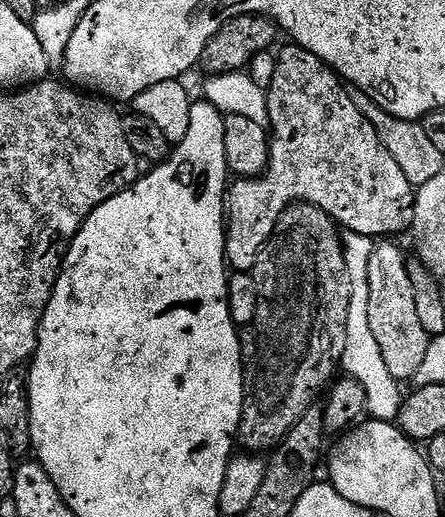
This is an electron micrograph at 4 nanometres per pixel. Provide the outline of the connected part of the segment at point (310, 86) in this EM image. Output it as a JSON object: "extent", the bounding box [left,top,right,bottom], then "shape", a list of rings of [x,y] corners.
{"extent":[225,43,416,272],"shape":[[[288,43],[288,48],[278,49],[273,70],[273,82],[267,88],[269,110],[269,139],[271,153],[267,168],[260,176],[239,178],[230,185],[225,197],[225,231],[227,234],[227,262],[236,272],[251,272],[259,252],[275,233],[281,214],[296,202],[315,204],[339,225],[340,229],[372,238],[395,238],[398,232],[406,233],[413,222],[416,189],[385,150],[377,130],[353,106],[344,81],[328,64],[321,62],[300,44]]]}

